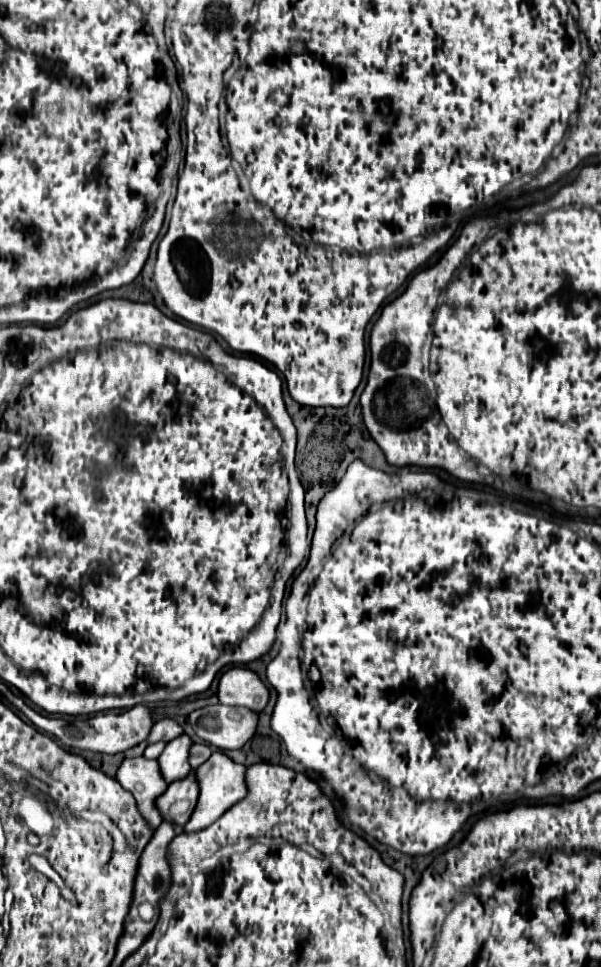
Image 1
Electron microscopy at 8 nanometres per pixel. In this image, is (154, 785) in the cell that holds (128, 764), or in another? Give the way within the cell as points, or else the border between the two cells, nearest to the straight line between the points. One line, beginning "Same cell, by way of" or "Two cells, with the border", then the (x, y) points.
Same cell, by way of (137, 779)

